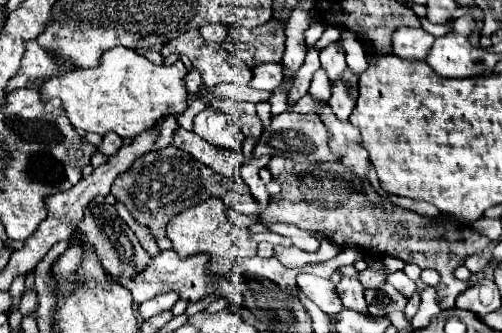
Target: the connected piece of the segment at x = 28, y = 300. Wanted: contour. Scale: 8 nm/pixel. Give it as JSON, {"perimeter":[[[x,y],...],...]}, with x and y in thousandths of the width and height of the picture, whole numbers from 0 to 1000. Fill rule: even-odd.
{"perimeter":[[[50,868],[44,880],[38,934],[46,949],[64,943],[70,949],[76,916],[74,880],[70,871]]]}

